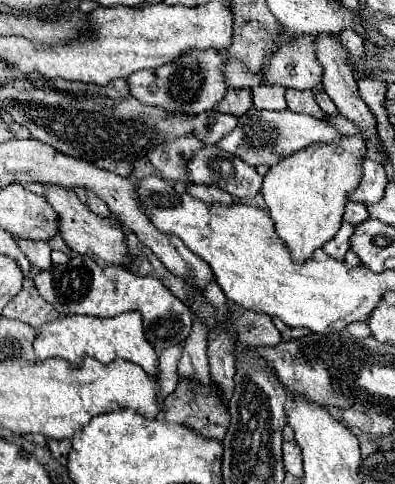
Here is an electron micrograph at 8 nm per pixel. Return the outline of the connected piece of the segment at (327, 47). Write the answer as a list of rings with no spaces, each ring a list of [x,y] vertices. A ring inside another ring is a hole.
[[[317,34],[315,38],[315,56],[319,60],[319,64],[323,66],[323,90],[329,94],[329,98],[335,102],[335,106],[339,108],[339,112],[357,122],[365,134],[367,134],[367,140],[375,142],[377,144],[377,130],[375,130],[375,116],[373,112],[367,108],[367,104],[363,104],[363,100],[357,96],[357,82],[353,78],[353,68],[349,66],[347,62],[347,52],[345,52],[345,46],[339,42],[337,36],[333,34]]]

